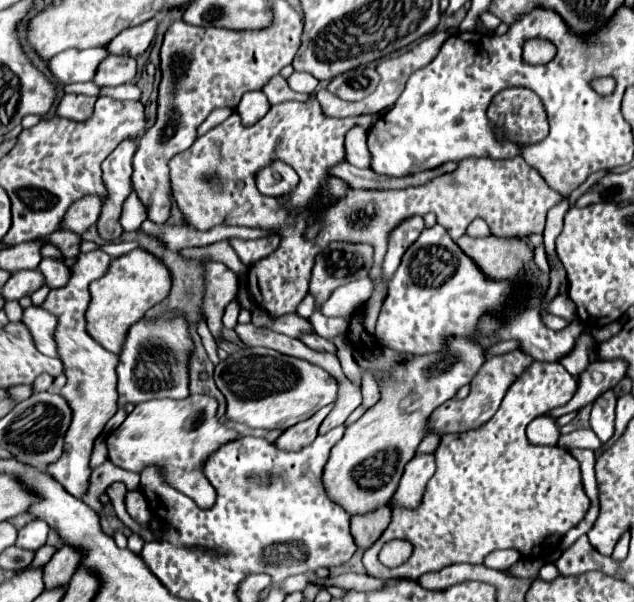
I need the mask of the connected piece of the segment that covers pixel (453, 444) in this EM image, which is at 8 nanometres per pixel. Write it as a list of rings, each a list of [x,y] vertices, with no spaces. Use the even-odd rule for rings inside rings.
[[[532,362],[522,376],[508,388],[500,410],[484,424],[484,428],[468,430],[464,434],[446,434],[440,438],[436,454],[436,474],[430,478],[428,488],[424,492],[422,504],[414,510],[396,508],[392,512],[392,522],[384,530],[384,534],[364,552],[366,574],[388,580],[388,578],[410,578],[418,580],[422,574],[440,570],[450,564],[468,562],[482,564],[484,556],[494,550],[512,548],[520,556],[532,558],[548,558],[554,550],[558,550],[564,534],[574,528],[588,512],[590,498],[582,486],[582,474],[578,462],[572,454],[558,446],[534,446],[526,438],[526,424],[536,416],[570,402],[576,392],[576,378],[566,372],[566,368],[558,362]],[[394,538],[404,538],[414,544],[412,556],[398,568],[386,568],[378,560],[380,548]]]

